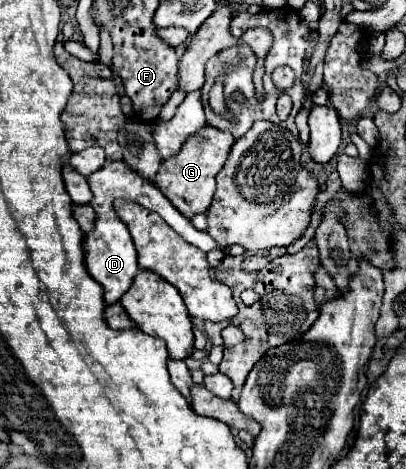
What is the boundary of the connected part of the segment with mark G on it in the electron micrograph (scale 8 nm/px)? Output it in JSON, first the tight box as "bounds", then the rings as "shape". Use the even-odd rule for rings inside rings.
{"bounds":[156,125,234,219],"shape":[[[206,125],[196,135],[186,139],[186,143],[182,145],[180,153],[174,159],[164,161],[162,167],[158,169],[158,183],[156,183],[158,189],[188,219],[192,219],[198,213],[206,213],[210,209],[210,203],[214,199],[214,189],[216,189],[214,177],[222,169],[232,143],[234,143],[234,137],[230,135],[230,131],[218,131],[210,125]]]}

